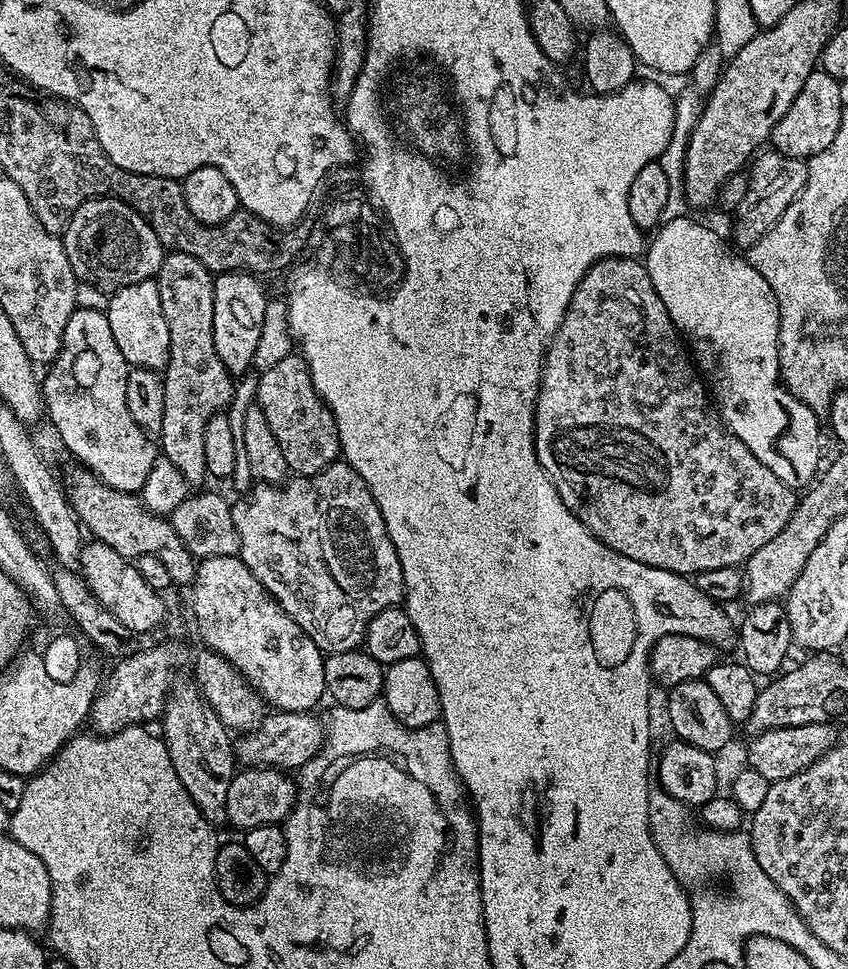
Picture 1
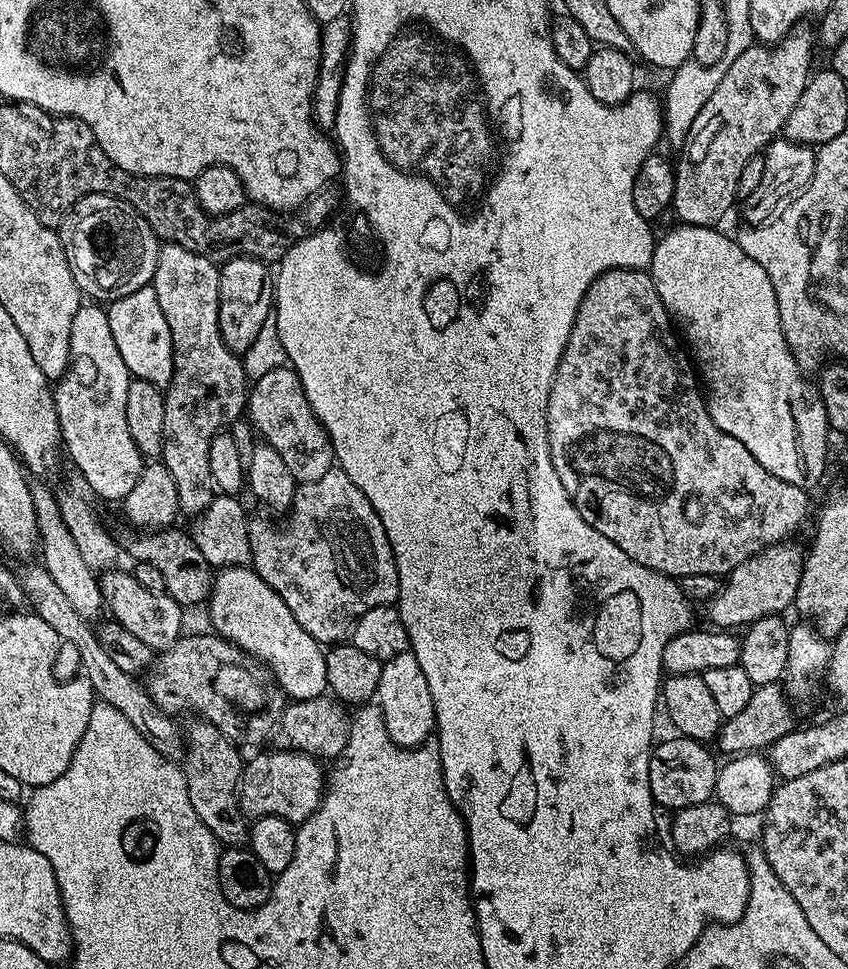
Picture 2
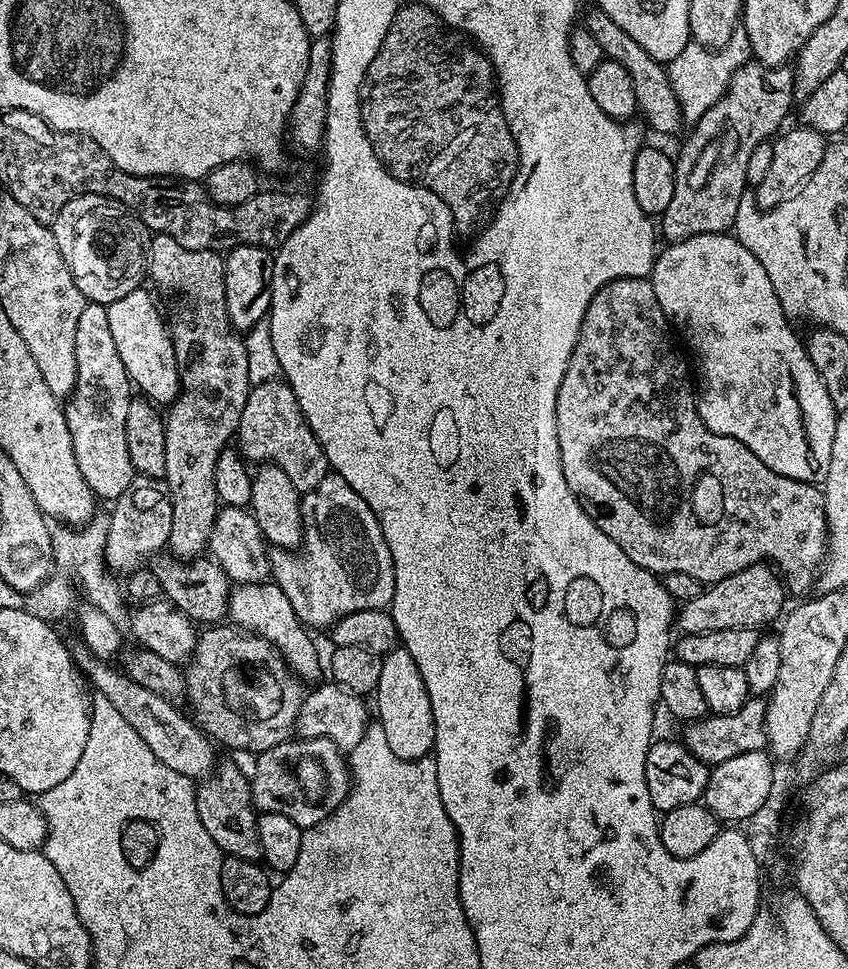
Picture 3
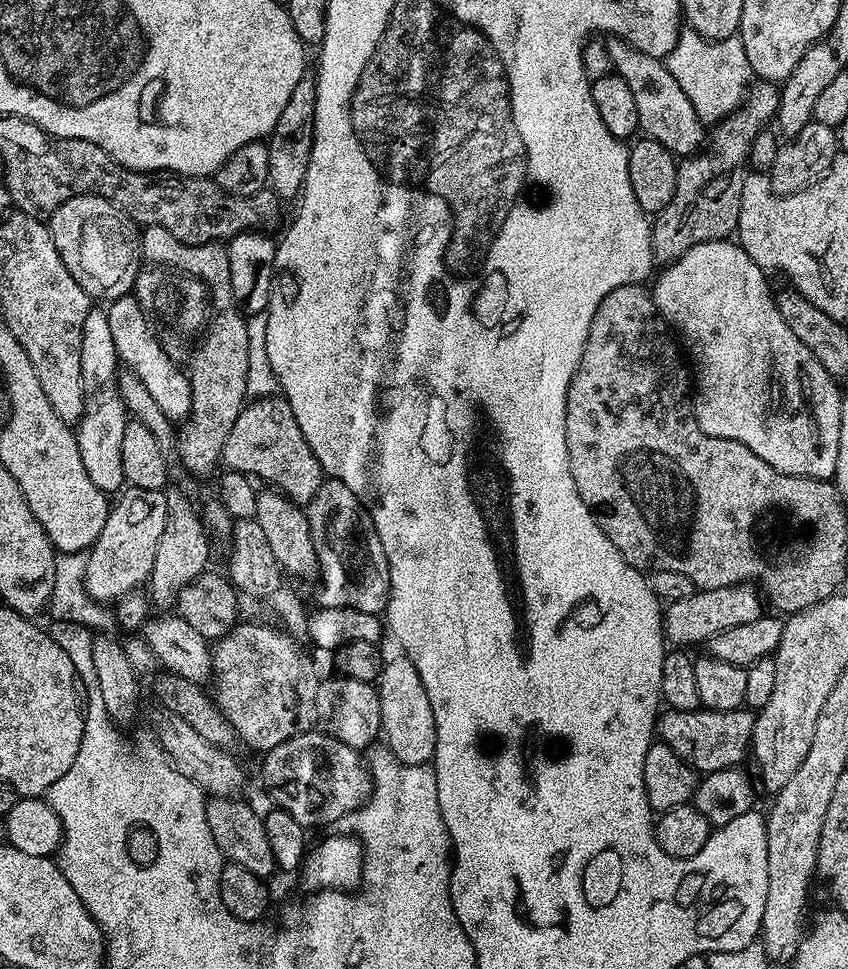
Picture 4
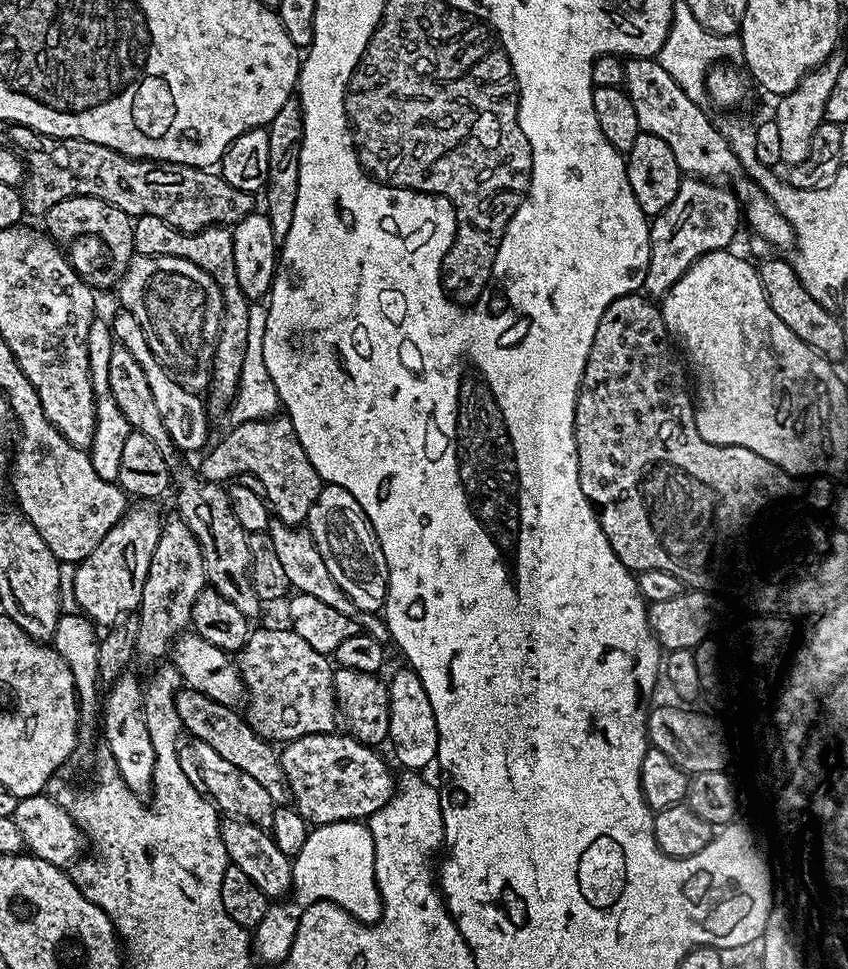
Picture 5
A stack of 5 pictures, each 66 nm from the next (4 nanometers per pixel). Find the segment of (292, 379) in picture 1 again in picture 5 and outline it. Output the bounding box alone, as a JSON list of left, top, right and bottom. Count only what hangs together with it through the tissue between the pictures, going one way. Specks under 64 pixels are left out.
[198,414,322,525]

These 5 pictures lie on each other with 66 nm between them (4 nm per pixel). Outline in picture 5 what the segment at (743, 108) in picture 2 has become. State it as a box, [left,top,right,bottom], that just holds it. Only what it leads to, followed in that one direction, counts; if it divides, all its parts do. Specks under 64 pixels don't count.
[643,178,742,298]

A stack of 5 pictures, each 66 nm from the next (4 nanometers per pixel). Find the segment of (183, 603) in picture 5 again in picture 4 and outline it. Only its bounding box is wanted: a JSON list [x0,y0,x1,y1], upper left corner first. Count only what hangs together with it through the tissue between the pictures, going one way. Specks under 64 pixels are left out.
[146,495,212,609]

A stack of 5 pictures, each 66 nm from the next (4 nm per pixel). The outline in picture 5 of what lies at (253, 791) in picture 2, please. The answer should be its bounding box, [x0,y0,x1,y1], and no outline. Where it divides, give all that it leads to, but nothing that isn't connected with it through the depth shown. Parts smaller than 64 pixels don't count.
[278,732,394,826]

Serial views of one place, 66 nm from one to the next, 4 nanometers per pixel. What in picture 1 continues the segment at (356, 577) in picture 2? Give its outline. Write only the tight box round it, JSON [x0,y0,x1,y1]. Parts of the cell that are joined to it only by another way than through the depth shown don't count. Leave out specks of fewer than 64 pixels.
[232,462,404,654]

